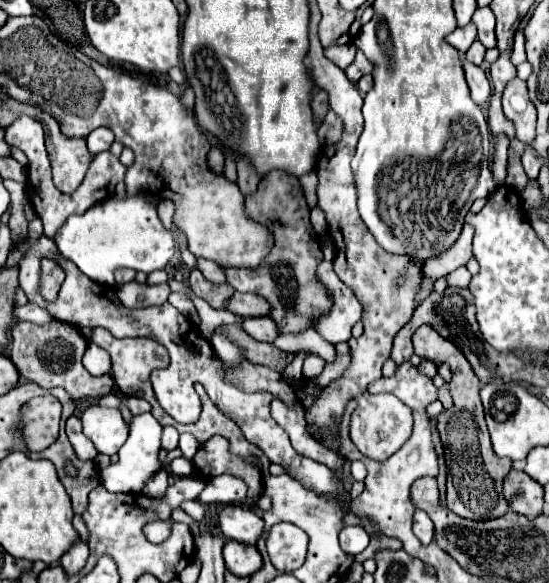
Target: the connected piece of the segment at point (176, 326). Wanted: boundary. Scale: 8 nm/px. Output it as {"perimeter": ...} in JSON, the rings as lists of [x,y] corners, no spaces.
{"perimeter":[[[41,237],[37,245],[33,245],[27,255],[19,261],[19,285],[25,291],[27,299],[31,303],[37,303],[39,307],[47,309],[55,319],[71,323],[71,325],[79,325],[79,327],[103,327],[109,329],[115,337],[153,337],[155,341],[159,341],[165,349],[169,349],[170,364],[166,369],[153,371],[151,373],[151,383],[155,389],[155,395],[161,403],[161,407],[179,423],[195,423],[197,417],[200,416],[202,405],[200,398],[197,397],[193,383],[201,383],[207,391],[207,395],[211,397],[211,401],[227,415],[231,417],[239,429],[243,431],[245,439],[251,441],[253,445],[257,445],[271,463],[279,463],[285,467],[285,471],[297,479],[303,487],[319,493],[319,495],[327,495],[327,497],[335,497],[337,501],[349,501],[349,495],[343,491],[343,487],[337,483],[335,473],[317,463],[311,461],[307,457],[301,457],[295,453],[295,449],[291,447],[291,441],[287,437],[287,433],[283,433],[283,429],[273,421],[271,413],[269,413],[269,405],[273,395],[271,393],[245,393],[237,387],[233,387],[231,383],[227,383],[223,379],[223,369],[221,363],[217,361],[211,345],[201,339],[197,325],[189,323],[187,317],[183,317],[171,303],[163,303],[159,307],[149,307],[149,309],[127,309],[119,303],[115,289],[107,287],[107,285],[99,285],[95,281],[91,281],[89,277],[83,277],[83,273],[79,273],[79,269],[75,269],[75,263],[67,261],[65,257],[59,259],[59,265],[65,269],[67,277],[59,289],[59,295],[53,303],[45,301],[39,293],[39,283],[41,283],[41,265],[39,261],[43,257],[47,259],[55,259],[59,255],[59,251],[55,249],[55,243],[49,237]]]}

